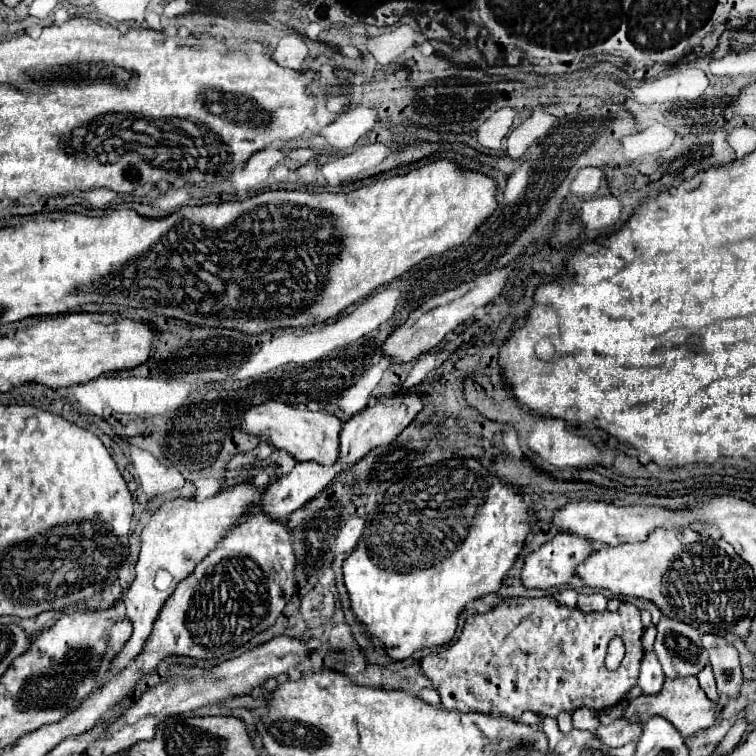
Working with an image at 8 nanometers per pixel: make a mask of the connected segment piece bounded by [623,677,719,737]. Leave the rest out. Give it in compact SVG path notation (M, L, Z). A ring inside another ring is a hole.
M679 677L679 679L665 679L663 683L663 689L655 695L641 695L633 701L629 701L627 709L623 711L623 717L625 719L635 719L635 709L637 707L645 707L645 717L653 717L653 715L659 715L659 717L665 717L669 719L675 729L679 729L679 733L683 737L689 737L693 733L697 733L699 729L709 729L715 719L717 719L717 705L711 703L705 695L705 691L699 687L699 681L697 677Z

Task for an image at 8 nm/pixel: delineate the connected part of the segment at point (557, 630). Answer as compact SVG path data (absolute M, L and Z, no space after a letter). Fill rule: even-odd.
M511 597L491 611L467 617L457 643L441 653L423 657L421 669L431 679L447 709L467 709L509 719L519 719L523 711L533 711L543 717L557 717L561 711L573 713L579 707L605 711L627 699L629 691L637 685L643 659L643 633L641 611L629 601L623 601L615 613L583 613L577 607L559 605L553 597ZM613 637L621 637L625 643L625 657L617 671L605 667L607 645Z

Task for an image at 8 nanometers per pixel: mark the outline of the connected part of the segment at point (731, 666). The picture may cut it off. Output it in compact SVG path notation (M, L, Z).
M703 635L703 647L709 651L717 691L729 699L739 697L739 689L743 685L743 673L737 649L725 637L719 635Z

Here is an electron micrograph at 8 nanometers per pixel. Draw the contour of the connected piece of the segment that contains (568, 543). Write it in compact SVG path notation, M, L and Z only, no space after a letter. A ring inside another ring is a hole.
M559 533L527 555L521 571L521 583L527 589L567 585L575 575L575 565L591 553L593 547L589 541L583 541L571 533Z

